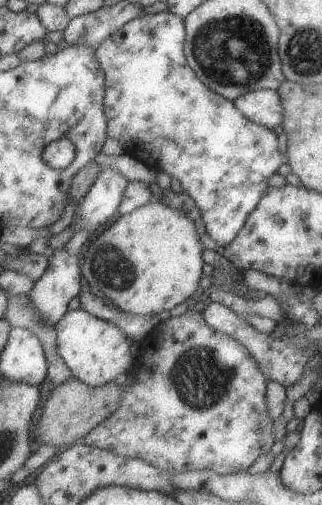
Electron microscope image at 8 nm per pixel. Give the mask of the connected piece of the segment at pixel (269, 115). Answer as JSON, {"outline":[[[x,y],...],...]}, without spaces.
{"outline":[[[277,90],[250,91],[237,98],[234,103],[247,118],[269,129],[284,125],[285,108],[283,107],[283,98]]]}

